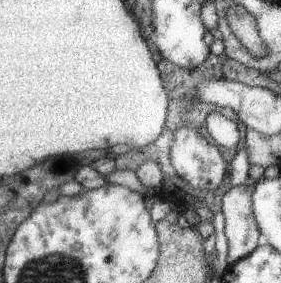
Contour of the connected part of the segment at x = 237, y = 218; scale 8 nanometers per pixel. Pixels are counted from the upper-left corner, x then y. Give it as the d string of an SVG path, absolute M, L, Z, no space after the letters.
M246 180L232 186L221 197L224 227L222 235L227 243L223 257L228 265L248 255L262 242L251 208L254 181Z

